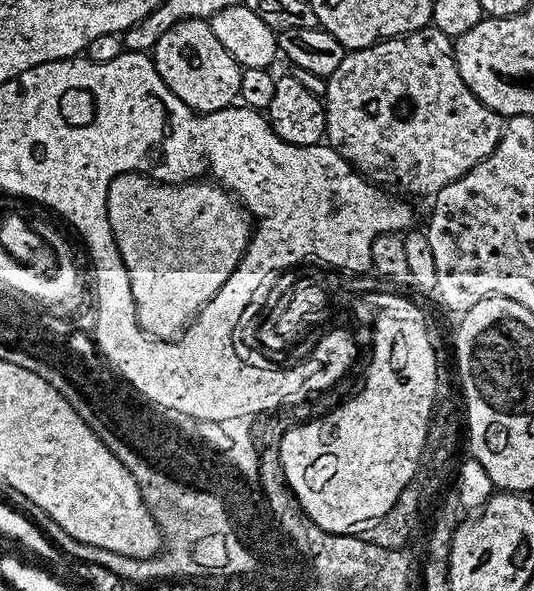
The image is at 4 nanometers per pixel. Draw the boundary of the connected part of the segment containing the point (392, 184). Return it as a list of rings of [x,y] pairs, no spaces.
[[[422,28],[407,36],[380,41],[372,48],[350,51],[339,70],[327,79],[323,103],[329,147],[374,184],[396,190],[406,197],[436,197],[443,186],[455,182],[483,162],[495,150],[501,137],[502,116],[471,94],[453,57],[453,40],[438,28]]]

